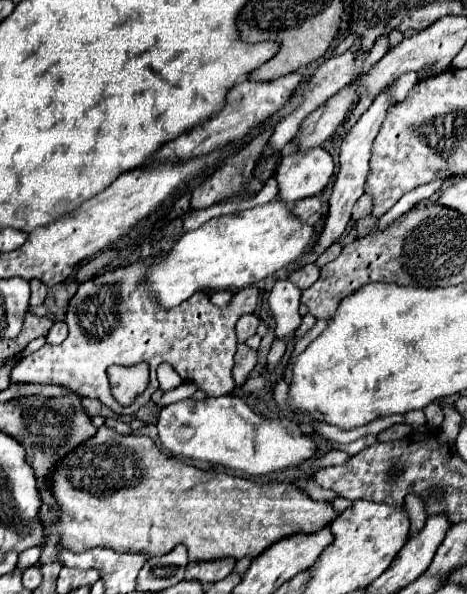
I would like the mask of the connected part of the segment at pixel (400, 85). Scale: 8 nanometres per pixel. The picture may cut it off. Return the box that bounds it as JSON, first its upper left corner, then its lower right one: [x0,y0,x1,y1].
[390,73,418,101]

